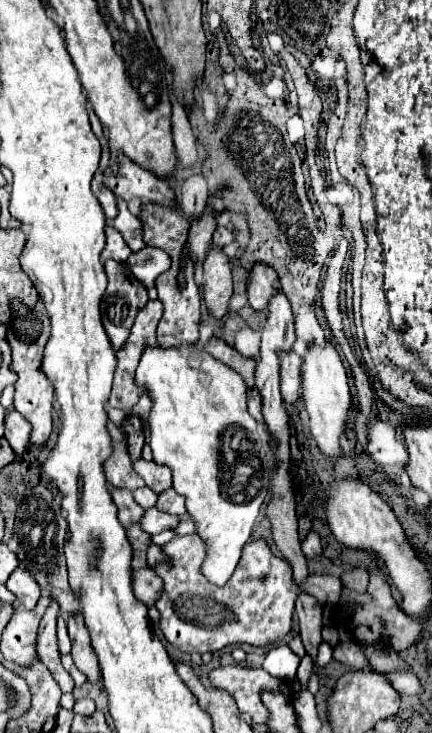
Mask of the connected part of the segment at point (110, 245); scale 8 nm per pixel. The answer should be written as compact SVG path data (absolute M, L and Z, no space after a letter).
M105 228L105 232L107 232L107 246L105 246L105 250L103 250L103 258L107 260L107 258L117 258L117 260L127 260L129 258L129 254L131 254L131 248L129 246L125 246L125 240L121 238L121 234L115 230L115 228Z

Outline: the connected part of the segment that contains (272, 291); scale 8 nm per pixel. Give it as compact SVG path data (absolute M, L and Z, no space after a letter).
M255 264L247 290L249 290L249 304L255 310L265 310L269 306L271 296L275 296L281 290L277 272L267 264Z

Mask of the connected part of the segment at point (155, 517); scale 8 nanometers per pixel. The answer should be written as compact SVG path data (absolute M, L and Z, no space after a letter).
M157 508L145 510L145 520L141 520L141 528L149 534L159 534L163 530L171 530L181 522L181 516L173 516L167 512L159 512Z

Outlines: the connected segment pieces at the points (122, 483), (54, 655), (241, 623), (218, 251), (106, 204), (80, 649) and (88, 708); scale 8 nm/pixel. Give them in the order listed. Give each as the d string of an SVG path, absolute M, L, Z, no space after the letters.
M109 422L109 432L113 436L113 456L105 462L105 476L113 488L127 488L127 490L137 490L143 488L145 482L141 476L131 466L129 460L129 450L127 450L127 436L123 428L117 428L113 422Z
M53 602L39 626L39 636L37 636L37 656L39 660L49 668L51 676L55 678L55 682L61 686L63 692L71 692L73 690L73 678L69 676L69 672L63 668L61 664L61 654L57 650L57 636L55 636L55 622L59 616L59 608L57 602Z
M177 536L163 550L173 556L173 568L155 568L165 582L157 610L161 612L163 634L175 648L187 654L205 654L229 644L269 646L291 632L293 604L301 588L293 584L289 564L271 552L265 538L245 544L233 576L223 586L215 586L201 576L201 566L207 558L207 546L201 536Z
M213 246L203 262L203 304L215 318L223 318L231 294L231 258L223 248Z
M95 180L95 184L93 184L93 194L97 196L97 200L99 200L99 204L103 206L103 212L105 212L105 216L107 218L113 218L113 216L117 216L117 204L115 204L115 194L103 184L103 182L97 182Z
M81 614L67 618L67 628L69 628L69 638L71 638L71 656L75 666L87 676L91 684L101 684L101 668L97 664L95 652L91 648L91 638L89 632L81 620Z
M81 698L81 700L77 700L75 706L73 706L73 712L75 712L75 714L85 714L85 716L89 716L93 710L95 710L95 702L93 702L91 698Z

